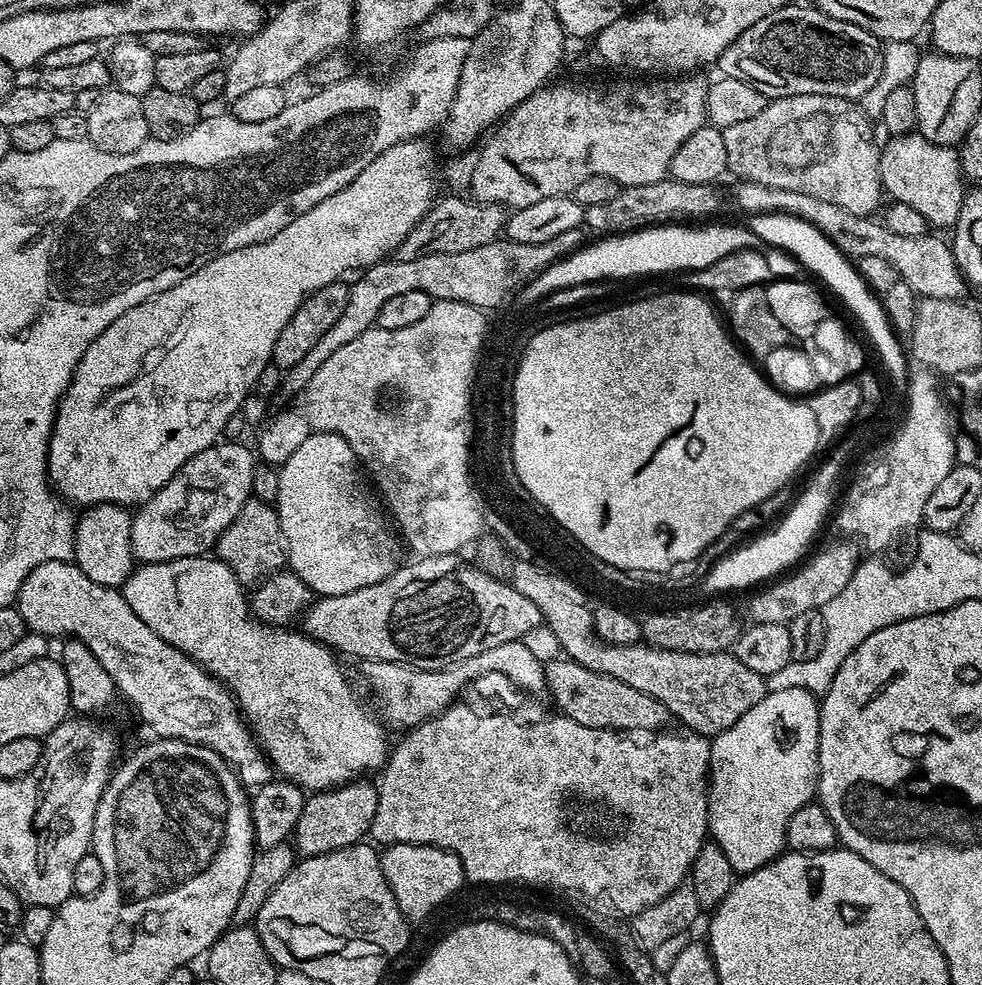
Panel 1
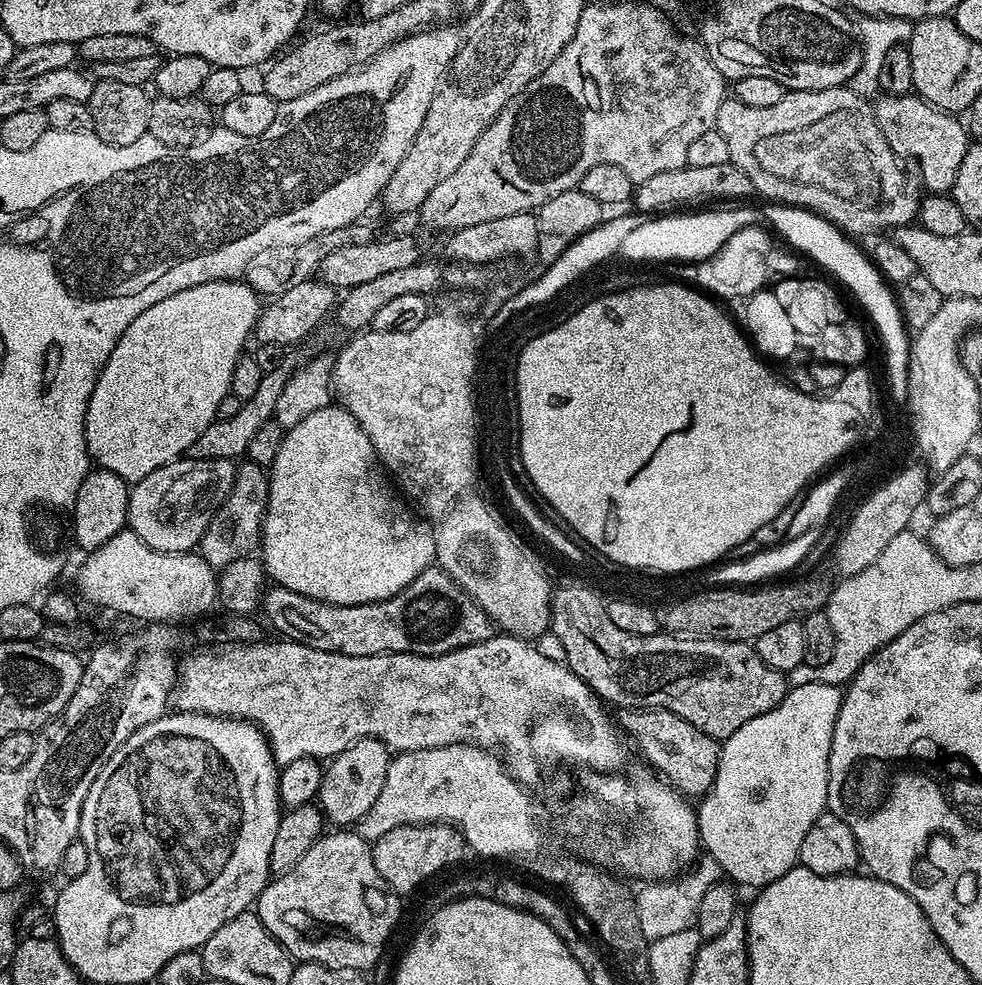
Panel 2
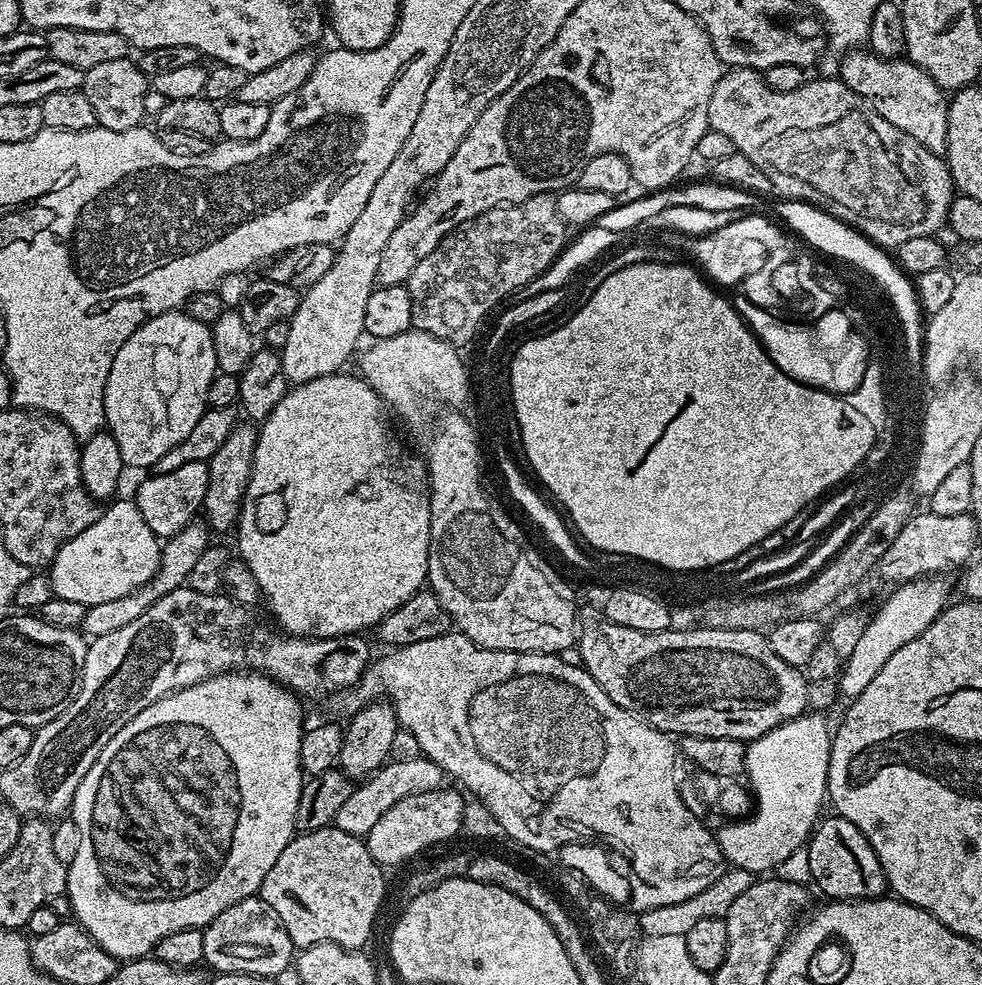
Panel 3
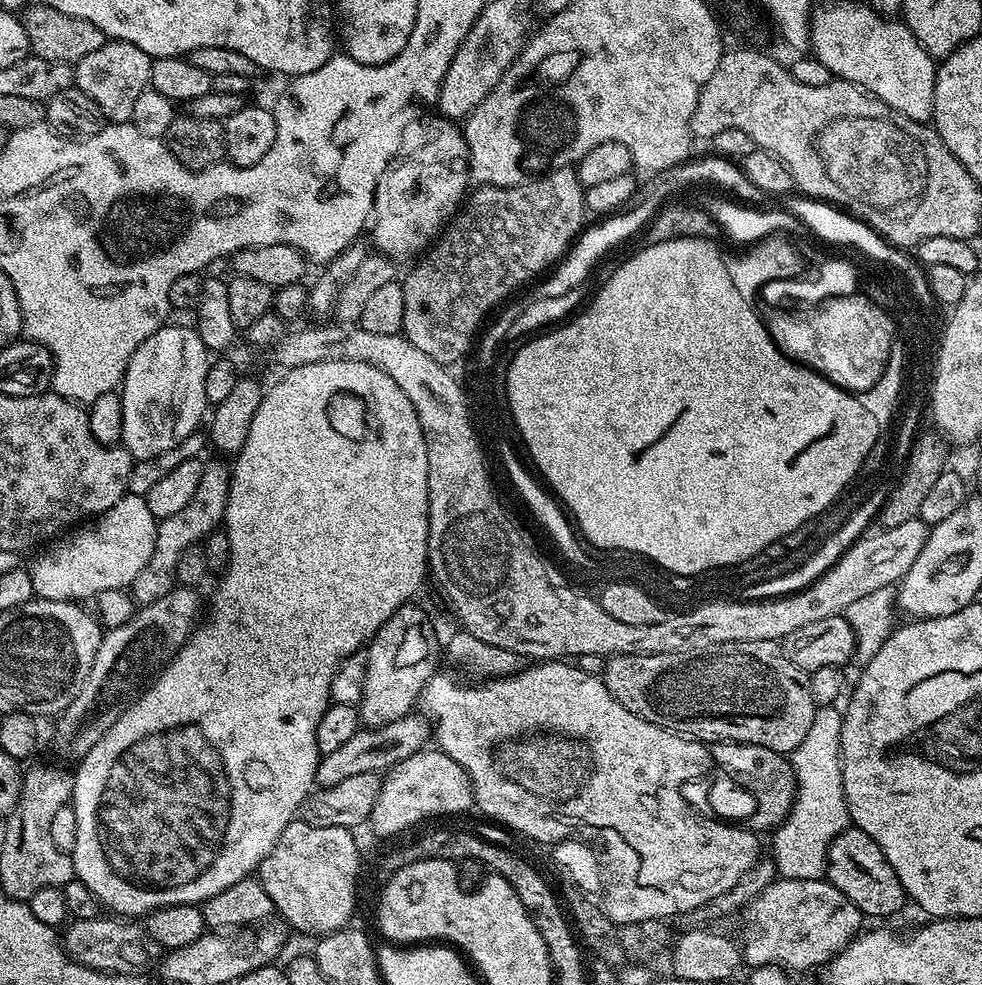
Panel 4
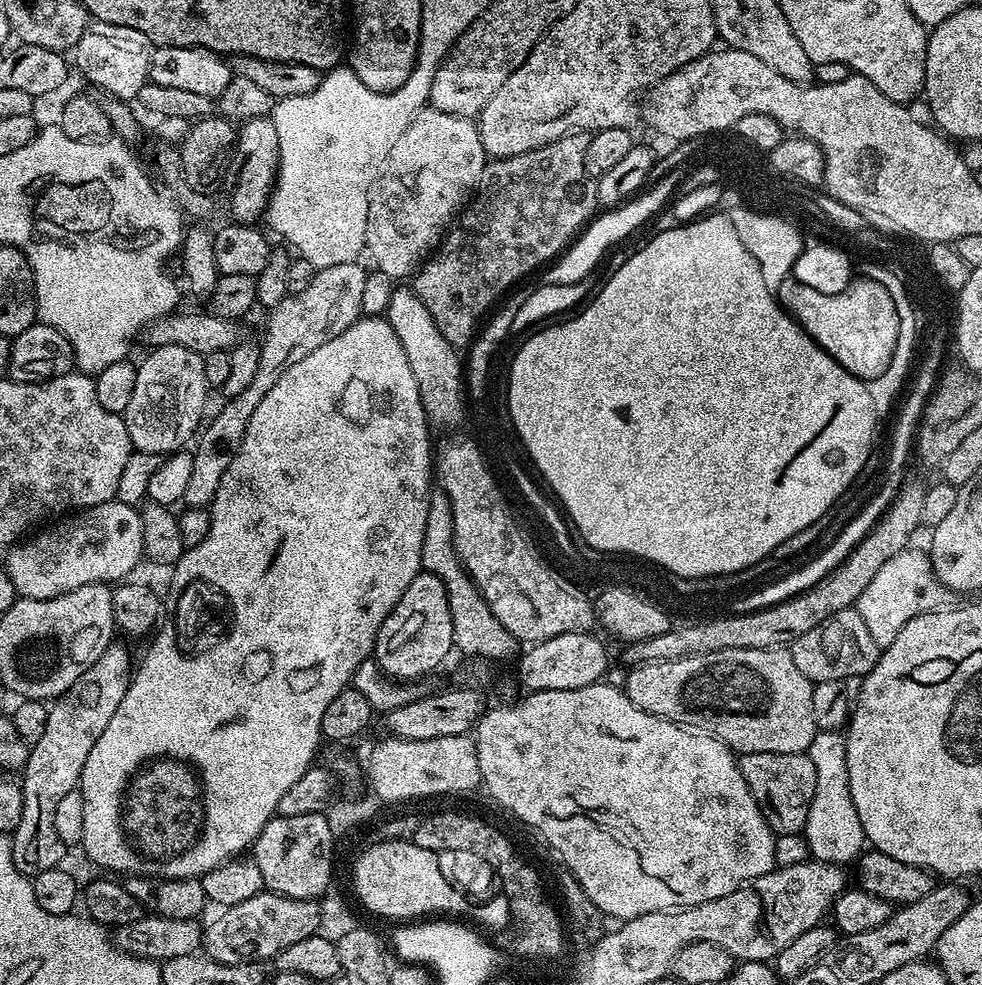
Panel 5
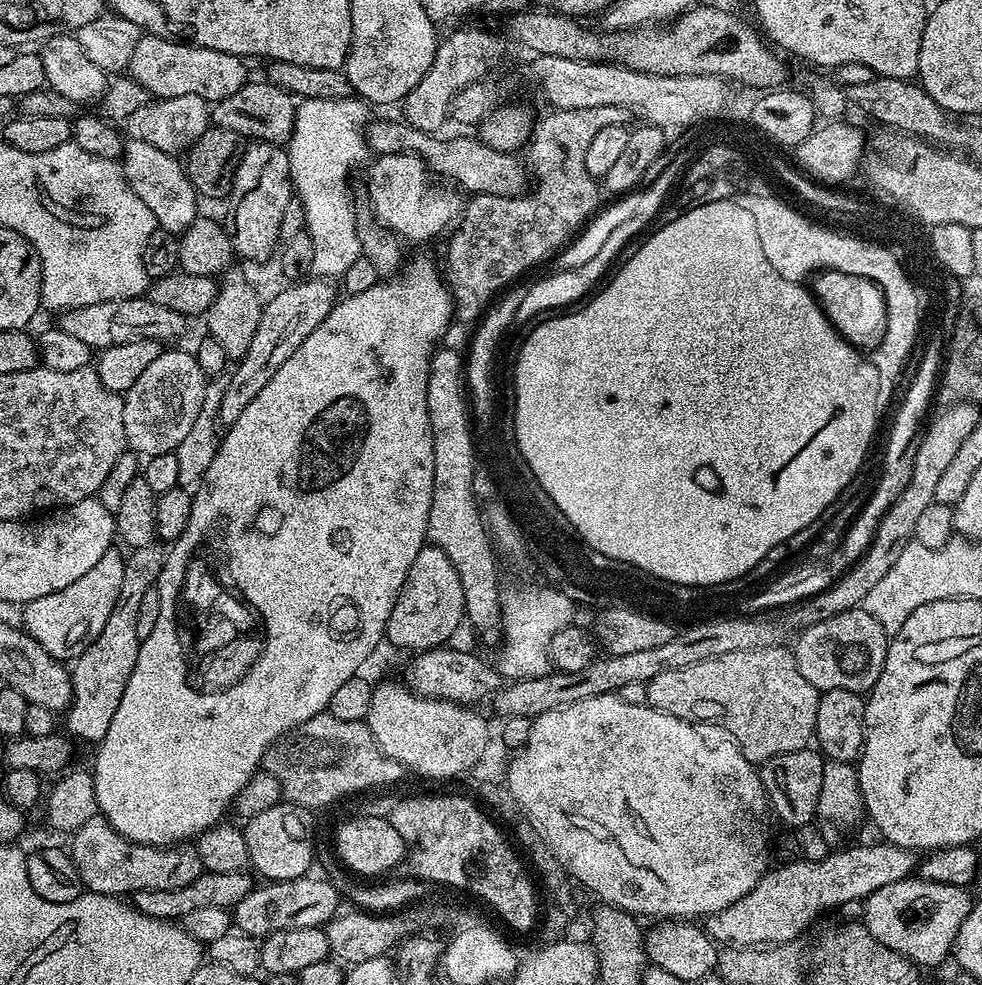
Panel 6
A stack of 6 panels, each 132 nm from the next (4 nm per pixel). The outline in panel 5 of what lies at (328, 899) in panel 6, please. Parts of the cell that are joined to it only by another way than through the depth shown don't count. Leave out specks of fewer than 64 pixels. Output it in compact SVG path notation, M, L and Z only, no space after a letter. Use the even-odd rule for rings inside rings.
M265 890L219 914L221 916L212 925L204 928L202 948L206 955L224 964L267 962L279 956L286 946L294 946L294 942L302 942L302 938L317 935L320 904L316 900L299 900Z

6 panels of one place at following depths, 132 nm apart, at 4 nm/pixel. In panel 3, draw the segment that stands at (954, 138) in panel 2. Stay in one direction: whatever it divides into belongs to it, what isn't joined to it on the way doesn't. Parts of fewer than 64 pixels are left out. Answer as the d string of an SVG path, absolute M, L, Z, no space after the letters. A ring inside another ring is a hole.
M848 50L843 53L843 56L844 61L840 64L838 76L847 88L854 90L854 94L858 94L873 110L882 114L882 118L886 118L886 122L890 122L890 126L898 126L898 130L910 134L910 138L914 138L914 142L922 142L922 146L926 146L926 150L940 154L947 149L948 100L945 93L934 82L934 78L930 78L928 72L923 72L918 65L907 58L881 60L871 50Z

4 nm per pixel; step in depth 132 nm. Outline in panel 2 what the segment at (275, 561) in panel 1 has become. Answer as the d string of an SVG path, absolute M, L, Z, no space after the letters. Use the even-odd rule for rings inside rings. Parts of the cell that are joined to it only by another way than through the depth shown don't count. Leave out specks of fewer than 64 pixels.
M251 462L241 463L236 470L234 484L222 506L214 514L210 526L202 534L198 554L211 568L230 566L243 556L253 555L260 548L260 533L264 530L264 515L268 505L268 472Z

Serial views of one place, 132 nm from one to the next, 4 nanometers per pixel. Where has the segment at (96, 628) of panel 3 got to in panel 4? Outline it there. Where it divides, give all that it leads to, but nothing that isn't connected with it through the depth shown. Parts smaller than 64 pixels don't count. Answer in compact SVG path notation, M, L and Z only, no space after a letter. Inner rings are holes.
M209 459L205 463L202 479L198 481L198 487L190 497L190 502L186 502L185 508L157 523L154 554L150 554L150 562L142 566L142 574L138 574L138 578L134 578L130 586L132 599L137 605L158 602L158 598L162 598L170 589L177 587L178 558L182 558L186 549L197 547L211 532L217 531L223 525L226 502L230 494L230 468L227 463L223 464L225 463L223 459L220 460Z

